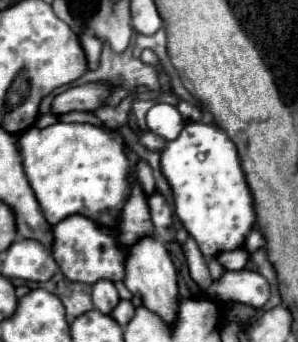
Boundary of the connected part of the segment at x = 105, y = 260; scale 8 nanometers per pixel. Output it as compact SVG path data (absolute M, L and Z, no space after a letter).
M134 179L130 183L130 195L128 195L128 199L124 203L118 225L102 227L102 225L94 223L92 219L88 219L84 215L70 215L68 219L54 225L52 231L54 231L52 255L54 255L60 271L70 281L96 283L100 279L108 279L108 281L116 283L116 281L124 281L124 275L126 275L124 263L126 263L128 249L134 243L138 243L138 239L152 237L154 235L154 223L150 219L148 197L144 195L140 181Z

